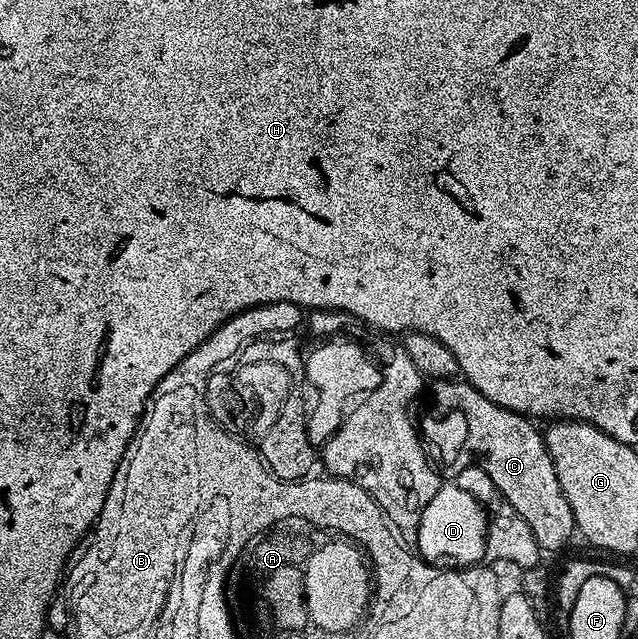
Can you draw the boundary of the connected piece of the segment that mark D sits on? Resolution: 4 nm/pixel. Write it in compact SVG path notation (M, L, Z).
M442 484L429 501L418 525L418 554L428 564L452 563L461 567L478 564L486 551L487 512L468 488Z

